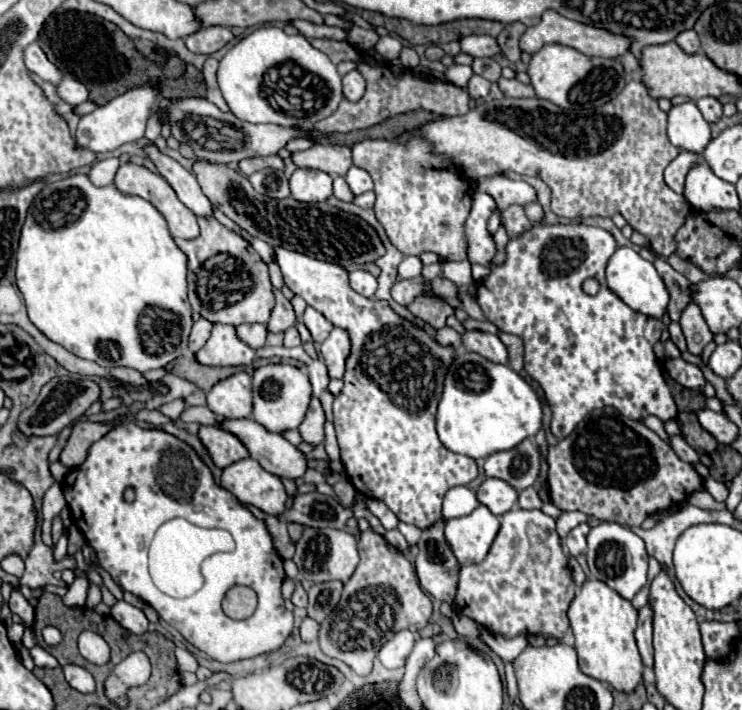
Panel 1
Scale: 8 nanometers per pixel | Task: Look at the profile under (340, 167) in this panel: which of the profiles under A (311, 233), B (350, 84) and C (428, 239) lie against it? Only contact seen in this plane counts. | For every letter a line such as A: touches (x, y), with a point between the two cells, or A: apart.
A: apart
B: apart
C: touches (351, 154)

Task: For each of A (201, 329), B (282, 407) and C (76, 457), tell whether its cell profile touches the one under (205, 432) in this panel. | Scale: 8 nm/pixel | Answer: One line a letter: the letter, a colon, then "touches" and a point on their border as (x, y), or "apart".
A: apart
B: apart
C: apart

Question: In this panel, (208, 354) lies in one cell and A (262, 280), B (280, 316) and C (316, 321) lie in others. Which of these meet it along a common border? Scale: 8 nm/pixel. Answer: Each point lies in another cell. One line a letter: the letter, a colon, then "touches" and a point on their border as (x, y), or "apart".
A: touches (224, 323)
B: apart
C: apart

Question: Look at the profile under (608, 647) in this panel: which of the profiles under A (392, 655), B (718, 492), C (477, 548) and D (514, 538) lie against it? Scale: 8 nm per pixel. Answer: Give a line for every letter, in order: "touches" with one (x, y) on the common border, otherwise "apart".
A: apart
B: apart
C: apart
D: touches (567, 611)

